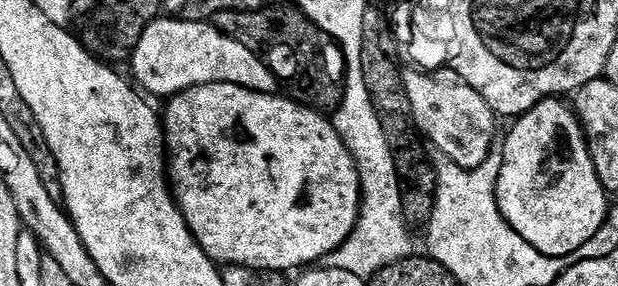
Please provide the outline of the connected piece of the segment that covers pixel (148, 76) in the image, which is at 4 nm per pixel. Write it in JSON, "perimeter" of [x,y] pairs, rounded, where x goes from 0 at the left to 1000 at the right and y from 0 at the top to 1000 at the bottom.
{"perimeter":[[[259,59],[238,91],[235,115],[228,115],[217,178],[210,182],[210,206],[212,248],[218,259],[220,283],[244,332],[264,332],[262,339],[291,332],[294,318],[303,318],[307,304],[324,304],[333,290],[375,290],[400,304],[405,318],[427,325],[443,322],[448,304],[445,266],[439,259],[439,245],[419,196],[396,171],[396,157],[377,143],[353,94],[335,73],[314,80],[294,59],[285,59],[285,66]]]}

